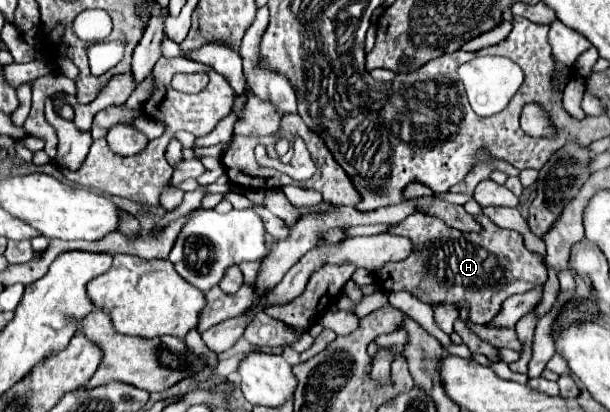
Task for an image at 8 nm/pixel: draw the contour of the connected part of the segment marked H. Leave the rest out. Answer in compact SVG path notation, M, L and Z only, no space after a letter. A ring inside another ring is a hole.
M420 212L410 214L406 220L390 226L388 234L410 238L412 244L414 244L414 250L410 252L410 256L406 260L388 262L382 268L378 268L374 272L376 286L380 290L386 290L386 292L408 292L408 294L416 296L420 302L430 304L430 306L434 306L434 304L452 304L454 308L460 308L460 304L466 302L470 320L474 324L488 324L492 320L492 316L496 316L496 312L500 310L500 304L508 296L524 294L524 292L544 284L546 278L548 278L548 272L546 272L542 256L536 254L536 252L530 252L524 246L524 238L522 238L520 232L498 228L486 216L482 218L482 228L484 230L480 234L460 232L460 230L454 230L454 228L446 226L440 218L420 214Z

